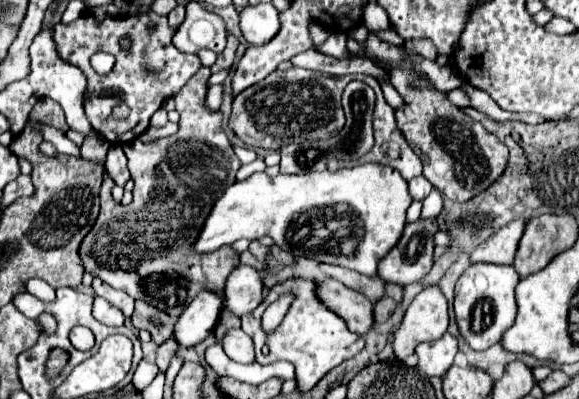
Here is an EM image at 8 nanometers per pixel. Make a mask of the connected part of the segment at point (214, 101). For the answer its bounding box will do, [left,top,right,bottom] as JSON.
[206,84,224,110]

